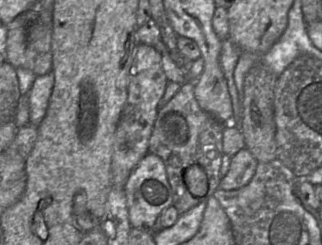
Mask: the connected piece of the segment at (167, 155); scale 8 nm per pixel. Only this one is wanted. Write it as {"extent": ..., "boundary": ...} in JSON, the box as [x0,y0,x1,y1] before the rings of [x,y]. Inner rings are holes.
{"extent":[149,81,225,215],"boundary":[[[194,81],[181,84],[178,92],[160,108],[149,138],[149,153],[159,156],[165,164],[168,182],[173,192],[173,205],[179,215],[207,200],[213,195],[220,183],[222,156],[222,138],[225,124],[203,110],[194,94]],[[198,164],[206,172],[208,191],[204,197],[193,196],[184,182],[184,171]]]}

